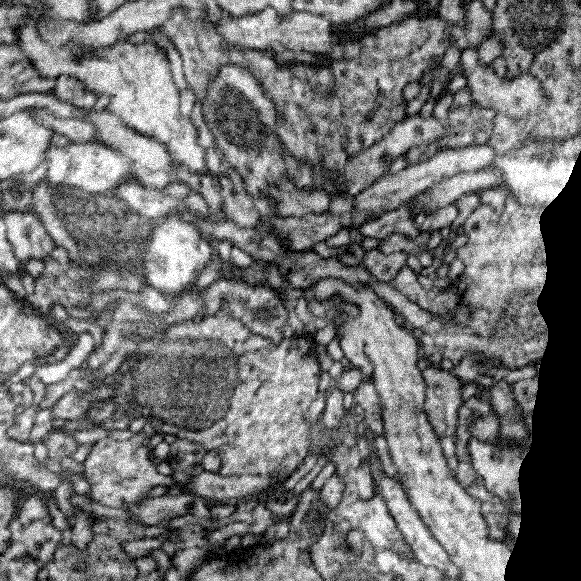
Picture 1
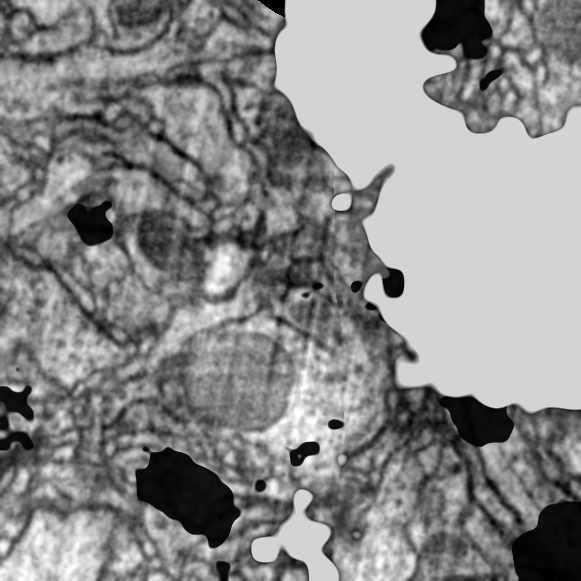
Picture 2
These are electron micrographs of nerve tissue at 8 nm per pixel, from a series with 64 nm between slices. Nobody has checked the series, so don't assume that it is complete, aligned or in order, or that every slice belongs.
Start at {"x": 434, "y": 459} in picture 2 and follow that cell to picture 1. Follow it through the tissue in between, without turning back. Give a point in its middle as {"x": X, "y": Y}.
{"x": 332, "y": 493}

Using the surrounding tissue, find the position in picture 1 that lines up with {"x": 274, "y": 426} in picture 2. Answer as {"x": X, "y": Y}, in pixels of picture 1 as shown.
{"x": 212, "y": 428}

